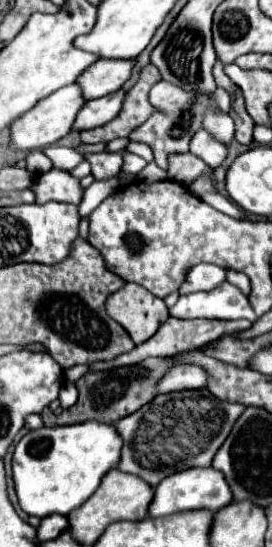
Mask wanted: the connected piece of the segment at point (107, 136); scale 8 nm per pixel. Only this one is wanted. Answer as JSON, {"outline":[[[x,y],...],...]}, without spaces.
{"outline":[[[147,64],[145,68],[141,68],[139,80],[127,92],[121,112],[109,124],[105,124],[101,128],[83,130],[81,132],[83,144],[109,142],[109,140],[115,140],[121,136],[129,136],[137,126],[141,126],[153,114],[153,106],[149,104],[149,90],[159,80],[161,80],[161,74],[153,64]]]}

